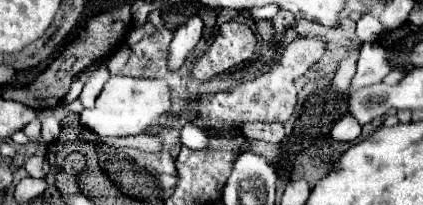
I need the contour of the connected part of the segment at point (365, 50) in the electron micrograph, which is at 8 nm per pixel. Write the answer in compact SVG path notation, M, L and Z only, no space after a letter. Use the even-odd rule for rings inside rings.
M375 41L363 43L359 51L359 61L357 61L357 73L351 81L349 91L381 83L383 77L391 71L393 71L393 63L387 57L385 49Z

